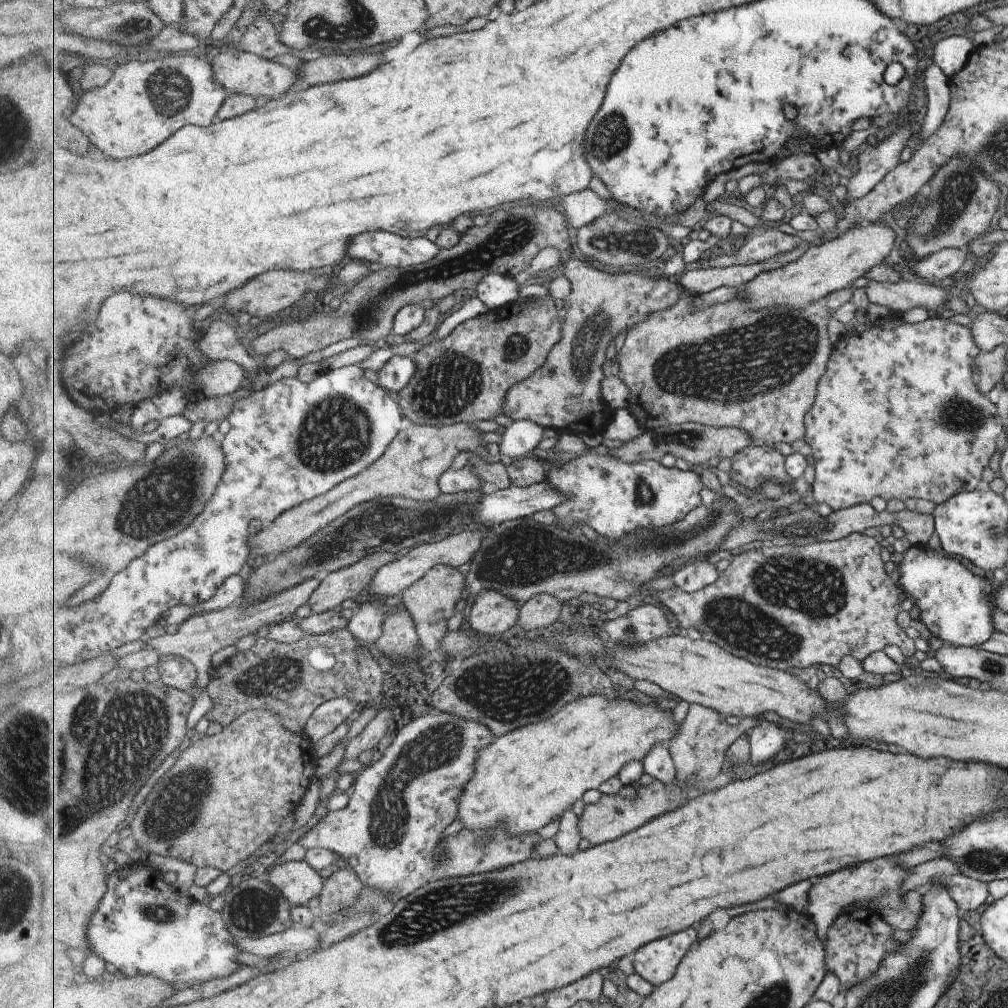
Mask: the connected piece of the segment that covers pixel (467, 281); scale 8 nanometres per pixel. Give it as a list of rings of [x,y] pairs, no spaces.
[[[512,205],[509,208],[501,208],[494,213],[490,213],[487,218],[488,223],[484,226],[474,226],[463,234],[462,240],[450,249],[440,249],[437,256],[429,262],[420,265],[411,265],[408,267],[385,268],[379,270],[367,278],[363,277],[361,282],[347,292],[345,302],[341,302],[338,309],[331,311],[330,308],[318,307],[310,315],[303,318],[295,318],[293,321],[288,321],[269,329],[266,333],[259,335],[251,341],[251,352],[257,354],[271,354],[275,350],[284,350],[293,359],[303,358],[311,352],[323,350],[339,340],[349,340],[349,338],[361,338],[363,341],[377,341],[379,343],[392,334],[394,329],[393,324],[395,317],[403,307],[407,305],[419,305],[425,300],[436,302],[439,298],[445,298],[457,290],[469,290],[469,288],[477,289],[478,285],[491,273],[499,273],[507,276],[517,276],[521,274],[521,270],[527,270],[531,266],[531,262],[535,260],[535,256],[547,248],[552,246],[559,252],[567,250],[569,247],[574,247],[571,242],[571,228],[563,211],[555,210],[555,208],[541,207],[537,205],[518,206]]]

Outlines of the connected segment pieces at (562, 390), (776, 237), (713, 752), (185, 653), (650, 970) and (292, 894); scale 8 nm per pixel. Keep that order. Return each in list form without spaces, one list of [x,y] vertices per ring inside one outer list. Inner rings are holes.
[[[571,258],[565,264],[564,274],[572,282],[573,290],[567,299],[569,306],[563,312],[561,340],[549,353],[547,362],[534,375],[511,388],[503,414],[515,421],[532,420],[557,432],[573,433],[580,436],[594,434],[604,436],[604,430],[610,423],[613,412],[601,396],[601,381],[607,376],[609,366],[607,346],[622,330],[635,326],[641,320],[647,320],[656,312],[672,309],[680,301],[684,288],[678,278],[654,277],[661,276],[659,270],[605,272],[587,262],[587,258],[585,260]]]
[[[770,227],[760,235],[753,235],[746,242],[737,246],[736,255],[720,255],[708,259],[709,265],[715,267],[730,267],[731,265],[755,264],[771,259],[779,253],[791,251],[801,244],[796,235],[788,235],[775,231]]]
[[[699,703],[691,704],[679,732],[670,741],[667,741],[665,746],[674,765],[676,778],[691,780],[693,784],[697,782],[699,788],[703,788],[703,790],[717,788],[719,786],[717,782],[721,782],[719,774],[721,774],[723,764],[727,760],[725,756],[727,756],[729,748],[733,746],[733,742],[737,738],[748,733],[761,719],[776,723],[779,726],[788,727],[792,732],[797,730],[797,724],[793,723],[793,721],[785,720],[771,710],[756,717],[745,716],[739,724],[732,726],[731,724],[727,724],[726,721],[721,720],[721,716],[717,710]]]
[[[320,577],[306,580],[299,583],[296,587],[287,589],[278,595],[271,596],[267,600],[256,603],[251,607],[245,607],[243,604],[235,604],[232,607],[221,609],[220,611],[211,611],[206,615],[197,615],[185,621],[176,633],[164,633],[158,637],[146,638],[146,647],[144,649],[153,649],[163,658],[171,655],[179,655],[189,659],[198,669],[199,681],[205,684],[210,682],[211,676],[211,658],[215,656],[217,650],[225,646],[235,645],[242,637],[251,634],[257,634],[264,631],[265,626],[279,624],[288,619],[294,618],[295,612],[308,604],[309,599],[315,594],[317,587],[321,584]]]
[[[695,928],[683,930],[675,936],[655,940],[633,954],[634,970],[651,984],[659,986],[675,976],[683,956],[695,944],[699,944],[699,936]]]
[[[305,861],[275,865],[261,879],[271,883],[292,905],[307,905],[323,888],[324,879]]]

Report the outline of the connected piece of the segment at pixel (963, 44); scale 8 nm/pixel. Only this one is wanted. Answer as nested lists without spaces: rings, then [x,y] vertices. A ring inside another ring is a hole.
[[[952,35],[939,40],[932,52],[932,62],[935,63],[947,78],[959,72],[969,53],[974,49],[971,41],[964,35]]]

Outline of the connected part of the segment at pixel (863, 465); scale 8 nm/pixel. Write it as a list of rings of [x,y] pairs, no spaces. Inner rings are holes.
[[[896,314],[881,318],[881,321],[873,325],[871,330],[846,333],[832,345],[831,356],[827,359],[823,376],[817,383],[817,396],[814,396],[811,410],[806,416],[804,440],[810,446],[810,454],[814,460],[812,497],[815,502],[827,504],[832,511],[867,503],[873,496],[880,496],[885,501],[895,498],[902,502],[907,498],[923,498],[939,505],[957,493],[982,487],[980,478],[989,458],[995,452],[995,438],[1001,434],[1003,424],[995,405],[987,398],[987,393],[984,395],[972,379],[973,371],[976,370],[975,360],[981,350],[975,344],[970,328],[953,323],[950,319],[943,319],[940,314],[929,315],[923,322],[913,324],[901,322]]]

